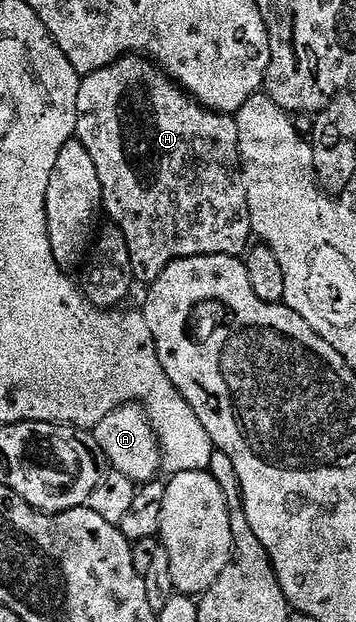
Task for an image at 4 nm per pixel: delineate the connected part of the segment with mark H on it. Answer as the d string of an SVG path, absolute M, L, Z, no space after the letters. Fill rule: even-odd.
M125 55L113 65L84 75L79 81L77 93L77 129L75 138L89 149L89 157L93 157L93 165L97 165L97 177L101 177L103 190L103 210L106 218L114 226L125 233L125 241L129 245L131 258L131 274L144 285L154 283L155 278L173 261L188 259L198 255L234 255L242 256L248 250L253 239L251 218L249 217L249 201L247 200L247 184L243 182L243 169L239 157L239 130L234 115L222 115L210 111L191 98L174 79L170 79L152 60L142 55Z

